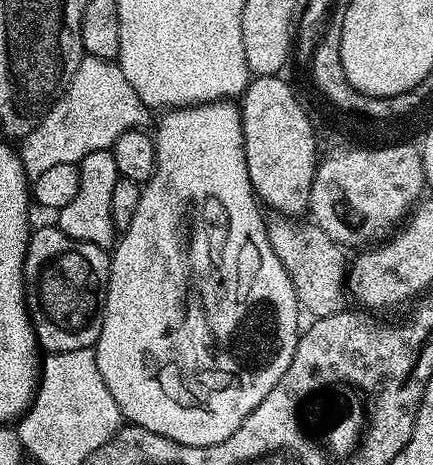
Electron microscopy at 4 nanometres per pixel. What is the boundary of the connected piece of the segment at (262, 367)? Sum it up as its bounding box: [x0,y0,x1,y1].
[94,99,302,446]

